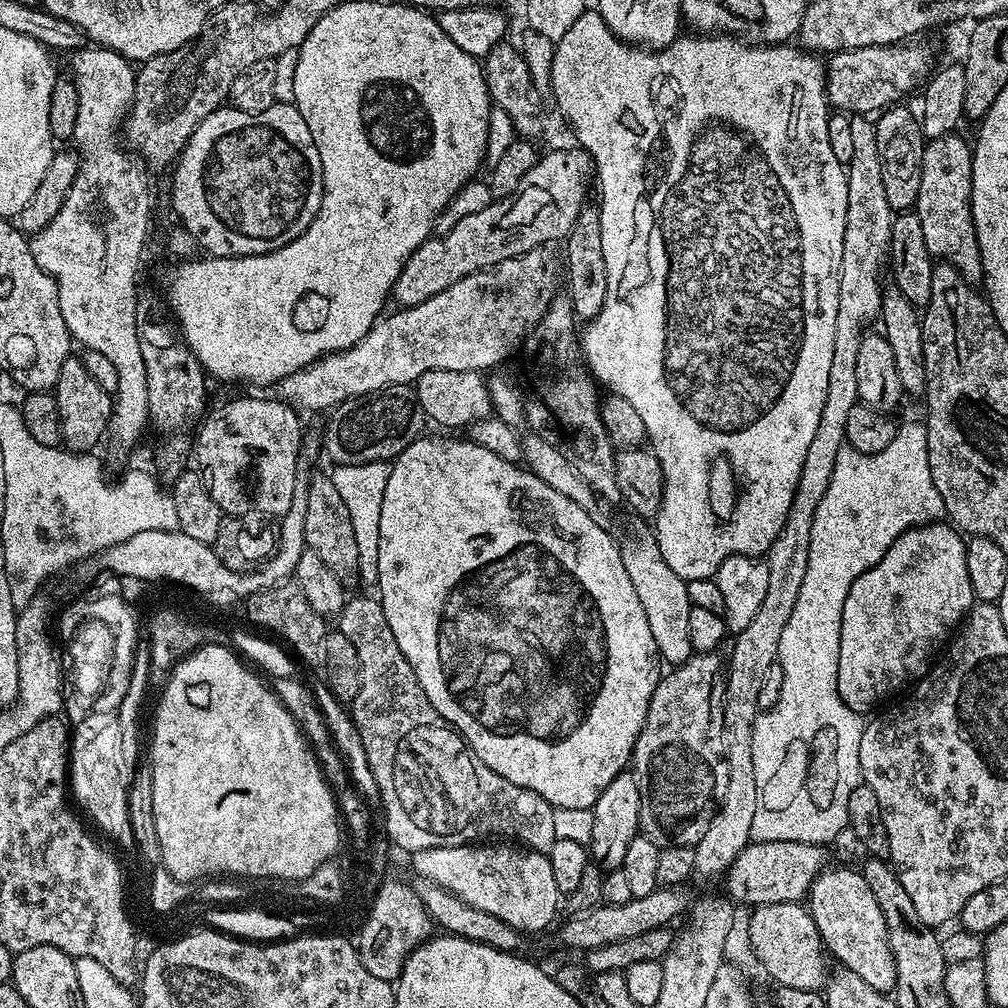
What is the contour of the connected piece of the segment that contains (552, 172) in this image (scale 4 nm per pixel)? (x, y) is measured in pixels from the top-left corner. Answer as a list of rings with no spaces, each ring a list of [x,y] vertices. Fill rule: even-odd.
[[[571,146],[560,148],[557,152],[544,152],[535,166],[526,173],[526,178],[518,182],[518,190],[513,196],[501,196],[493,199],[493,204],[480,208],[477,212],[468,212],[445,236],[433,235],[402,266],[402,274],[398,274],[398,282],[392,288],[391,299],[397,300],[400,308],[412,308],[416,304],[426,302],[434,294],[454,286],[462,278],[487,268],[495,268],[498,262],[506,262],[510,258],[518,258],[518,254],[526,254],[535,248],[552,246],[555,240],[563,241],[570,234],[574,222],[578,222],[578,214],[589,203],[588,187],[594,184],[594,165],[592,155],[584,148]]]

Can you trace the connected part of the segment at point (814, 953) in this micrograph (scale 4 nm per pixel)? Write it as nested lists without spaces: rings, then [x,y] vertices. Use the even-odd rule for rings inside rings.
[[[793,902],[790,904],[757,904],[751,909],[752,917],[748,920],[748,944],[752,947],[752,952],[756,955],[758,963],[764,967],[764,972],[773,980],[773,985],[782,988],[793,988],[794,990],[810,990],[811,992],[820,992],[826,984],[826,968],[824,972],[824,956],[826,960],[826,949],[818,934],[818,926],[814,926],[814,918],[809,914],[807,907],[803,903]]]

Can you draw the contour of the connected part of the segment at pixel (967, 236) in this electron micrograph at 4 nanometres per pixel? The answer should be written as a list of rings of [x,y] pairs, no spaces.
[[[960,134],[934,138],[925,143],[922,154],[922,186],[918,186],[918,198],[914,210],[918,214],[918,222],[922,222],[926,250],[930,250],[933,261],[954,266],[962,274],[962,278],[966,278],[969,284],[976,286],[983,281],[984,271],[972,213],[972,149],[973,145],[969,141],[967,144]]]

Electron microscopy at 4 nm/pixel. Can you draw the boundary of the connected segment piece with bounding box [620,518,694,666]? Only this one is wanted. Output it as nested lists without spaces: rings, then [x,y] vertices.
[[[636,518],[633,521],[632,529],[622,539],[622,566],[626,566],[630,582],[634,582],[634,590],[638,593],[638,602],[642,602],[642,610],[646,610],[646,622],[650,622],[650,634],[656,643],[659,659],[668,666],[684,664],[694,654],[689,627],[693,604],[687,593],[688,581],[674,574],[670,566],[666,566],[666,558],[662,558],[655,531],[649,525],[647,528],[643,519]]]

